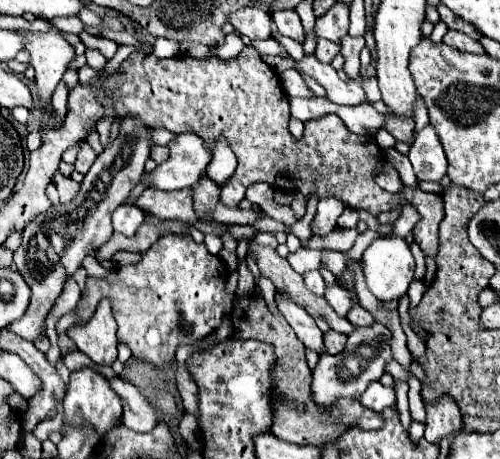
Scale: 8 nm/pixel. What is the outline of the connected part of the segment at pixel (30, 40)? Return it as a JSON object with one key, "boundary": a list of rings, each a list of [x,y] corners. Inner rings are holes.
{"boundary":[[[50,23],[48,33],[16,29],[24,37],[24,51],[30,53],[30,65],[36,71],[34,87],[38,101],[42,105],[40,117],[50,117],[50,101],[56,85],[68,69],[68,63],[74,59],[74,47],[66,41],[64,33]]]}

